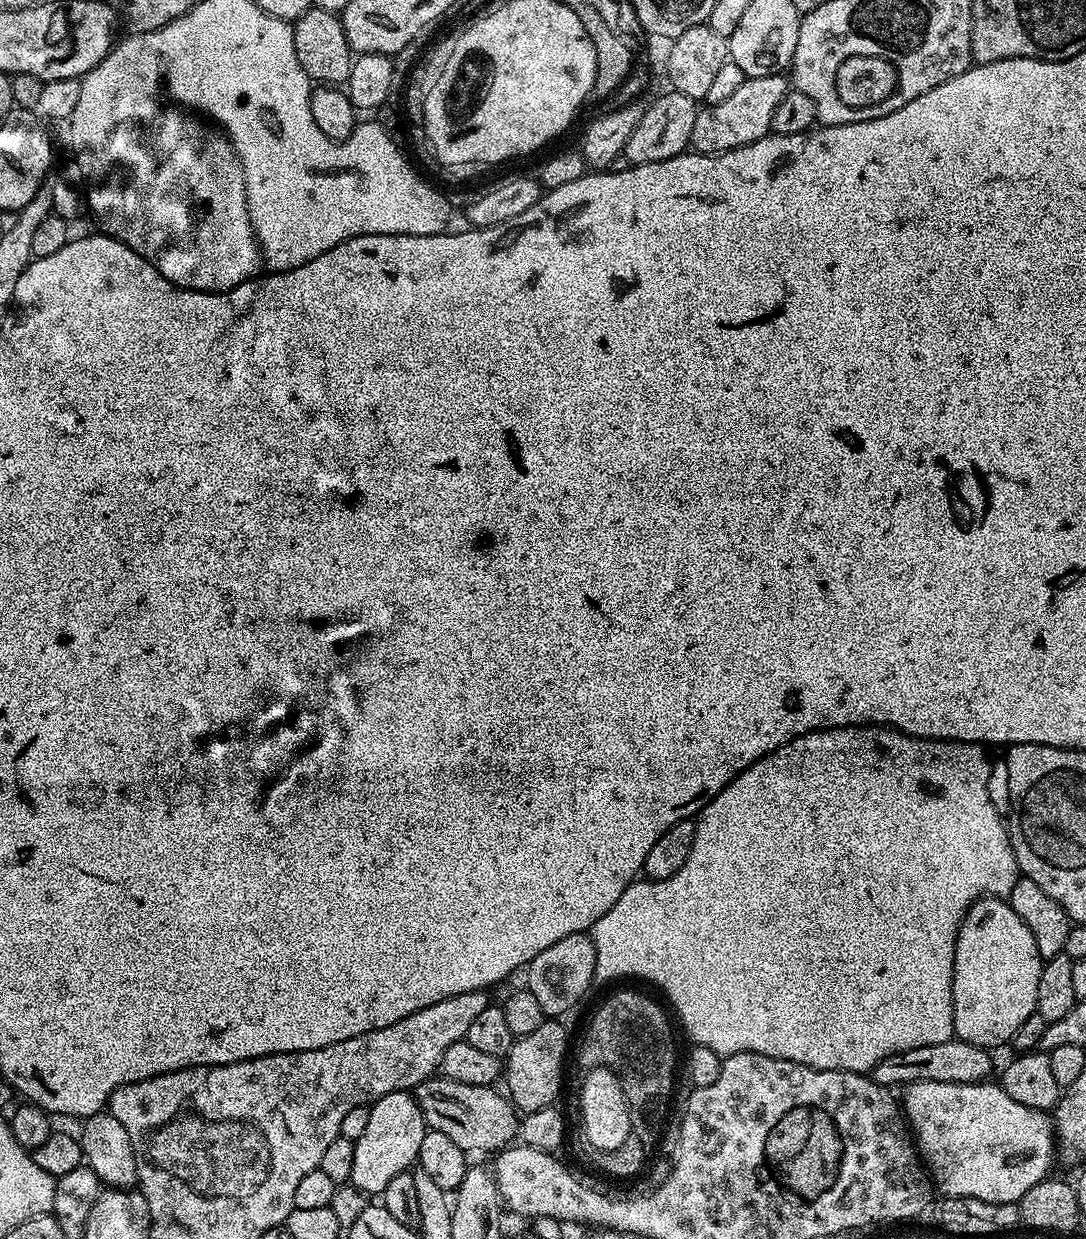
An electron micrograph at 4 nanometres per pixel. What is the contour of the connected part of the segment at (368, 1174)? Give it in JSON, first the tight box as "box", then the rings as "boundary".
{"box":[350,1091,426,1194],"boundary":[[[411,1091],[391,1092],[372,1101],[368,1113],[370,1122],[366,1122],[366,1131],[362,1138],[354,1141],[354,1170],[350,1184],[365,1194],[382,1194],[398,1174],[409,1171],[419,1161],[426,1125]]]}

